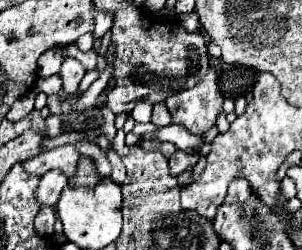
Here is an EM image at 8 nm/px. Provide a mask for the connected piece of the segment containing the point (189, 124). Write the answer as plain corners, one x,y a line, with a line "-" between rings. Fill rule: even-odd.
209,69
207,77
189,91
171,95
165,105
173,115
173,123
183,125
189,133
201,133
215,125
217,113
223,109
223,95
217,85
217,75

